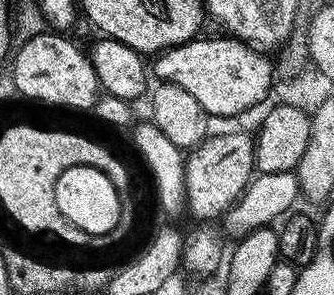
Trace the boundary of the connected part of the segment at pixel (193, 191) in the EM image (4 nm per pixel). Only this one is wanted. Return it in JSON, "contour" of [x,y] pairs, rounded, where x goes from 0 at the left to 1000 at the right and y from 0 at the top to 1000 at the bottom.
{"contour":[[[686,444],[677,458],[629,454],[563,515],[554,542],[554,681],[560,715],[590,742],[650,742],[683,719],[743,634],[763,590],[763,505],[754,454]]]}

